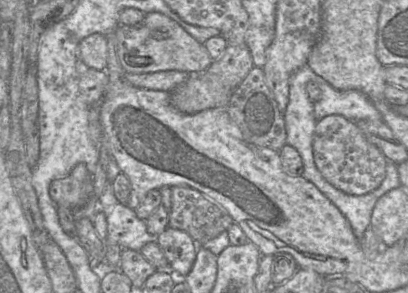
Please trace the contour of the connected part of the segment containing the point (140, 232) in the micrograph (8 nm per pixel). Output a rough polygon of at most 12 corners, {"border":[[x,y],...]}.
{"border":[[109,183],[98,199],[105,245],[139,252],[156,240],[145,221],[117,200]]}

